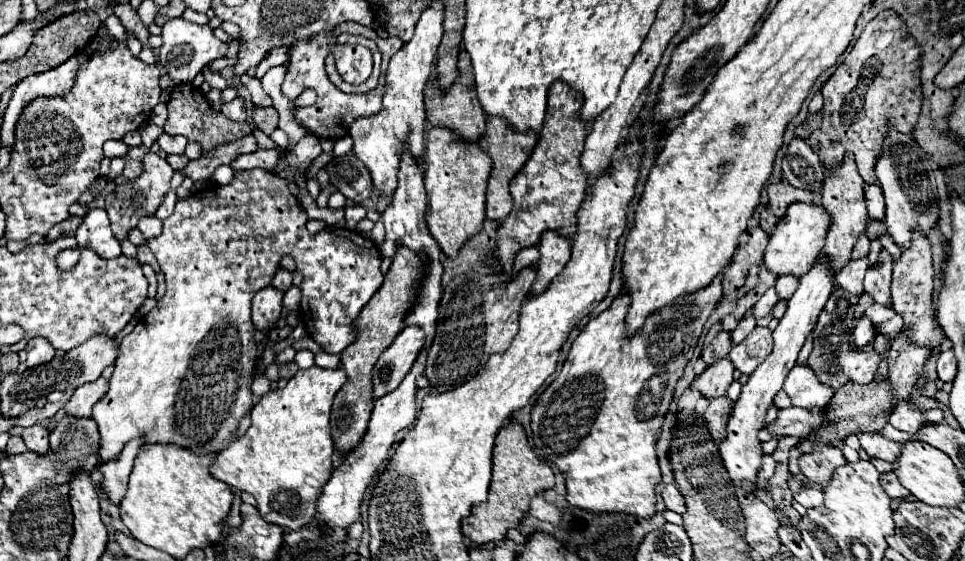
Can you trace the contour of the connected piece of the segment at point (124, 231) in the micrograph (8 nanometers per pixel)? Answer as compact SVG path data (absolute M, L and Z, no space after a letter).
M148 153L144 157L144 173L136 179L136 181L130 181L126 185L118 185L114 189L114 193L110 193L106 197L106 211L110 215L110 221L112 221L112 229L114 229L114 235L118 241L124 241L128 239L128 231L132 231L136 227L136 223L142 219L142 217L150 217L150 215L156 215L158 207L162 205L168 189L170 189L170 179L174 175L174 169L156 153Z

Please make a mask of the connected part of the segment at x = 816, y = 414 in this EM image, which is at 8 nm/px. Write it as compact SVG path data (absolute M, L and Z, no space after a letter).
M788 407L780 409L778 417L766 425L766 429L772 435L794 435L794 437L806 437L814 433L822 425L822 411L820 409L800 409L800 407Z

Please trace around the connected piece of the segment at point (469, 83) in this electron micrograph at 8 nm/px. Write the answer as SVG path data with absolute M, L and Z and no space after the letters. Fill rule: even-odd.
M460 49L460 57L458 57L458 69L460 75L456 77L456 81L448 87L448 89L440 89L436 85L428 85L424 89L424 99L426 99L426 117L428 123L432 127L448 127L454 133L458 133L460 137L464 137L466 141L472 139L480 139L480 135L484 133L486 127L486 111L482 109L480 101L478 101L478 93L476 93L476 85L474 85L474 71L472 71L472 63L470 63L470 55L466 53L466 49ZM476 93L476 99L474 99Z

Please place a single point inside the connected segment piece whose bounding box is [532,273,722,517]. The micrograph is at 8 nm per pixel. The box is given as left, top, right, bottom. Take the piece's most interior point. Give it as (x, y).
(599, 420)

